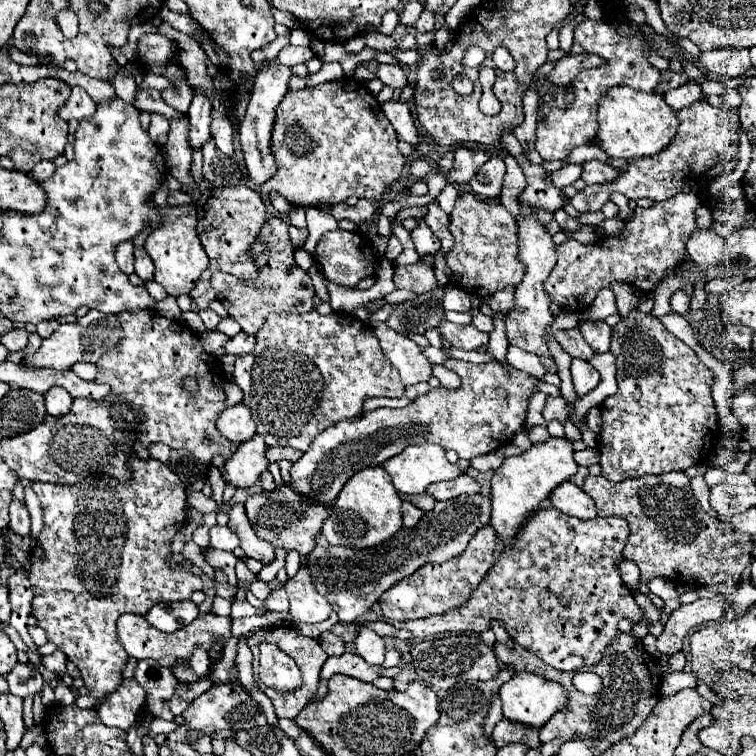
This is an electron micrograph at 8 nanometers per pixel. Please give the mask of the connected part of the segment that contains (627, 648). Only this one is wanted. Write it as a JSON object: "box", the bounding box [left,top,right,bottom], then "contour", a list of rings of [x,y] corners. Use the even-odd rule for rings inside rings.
{"box":[495,632,685,744],"contour":[[[631,632],[629,634],[617,634],[615,640],[607,646],[607,652],[603,654],[601,664],[595,664],[595,674],[601,676],[603,680],[603,688],[597,694],[583,694],[579,692],[571,678],[575,672],[559,672],[551,666],[545,666],[535,654],[521,650],[521,646],[515,640],[507,640],[503,644],[495,644],[495,656],[507,664],[513,666],[515,672],[535,672],[541,674],[543,678],[549,678],[553,682],[559,682],[567,694],[569,694],[569,702],[567,708],[559,710],[559,714],[551,716],[551,720],[547,720],[547,724],[543,724],[541,732],[539,732],[539,740],[541,744],[551,742],[553,738],[563,738],[563,740],[575,740],[577,738],[601,738],[601,740],[609,740],[611,744],[621,742],[625,736],[631,736],[643,722],[645,718],[651,714],[651,708],[657,704],[659,700],[659,684],[661,678],[667,672],[679,672],[685,666],[685,654],[677,652],[669,658],[667,666],[659,666],[655,658],[651,658],[641,640],[635,638]]]}

